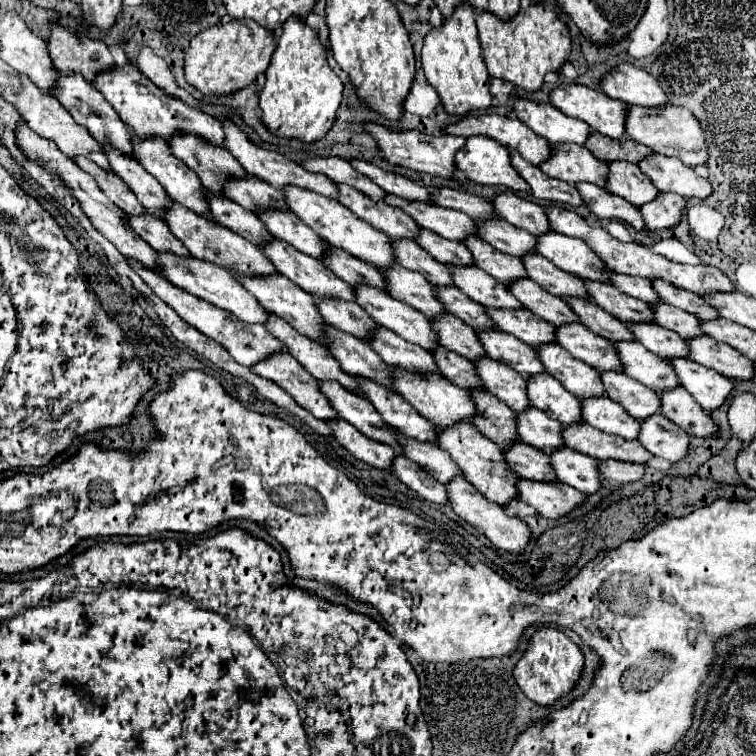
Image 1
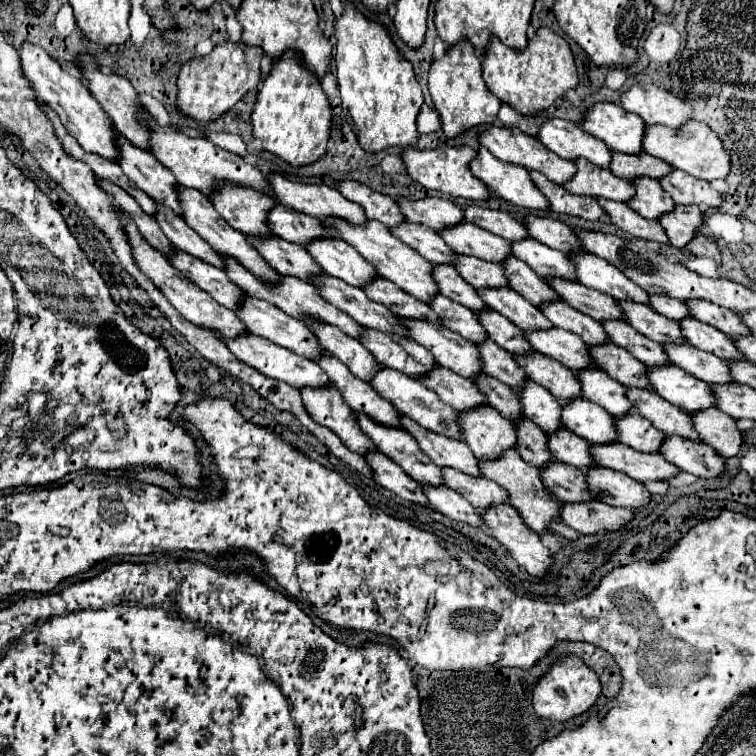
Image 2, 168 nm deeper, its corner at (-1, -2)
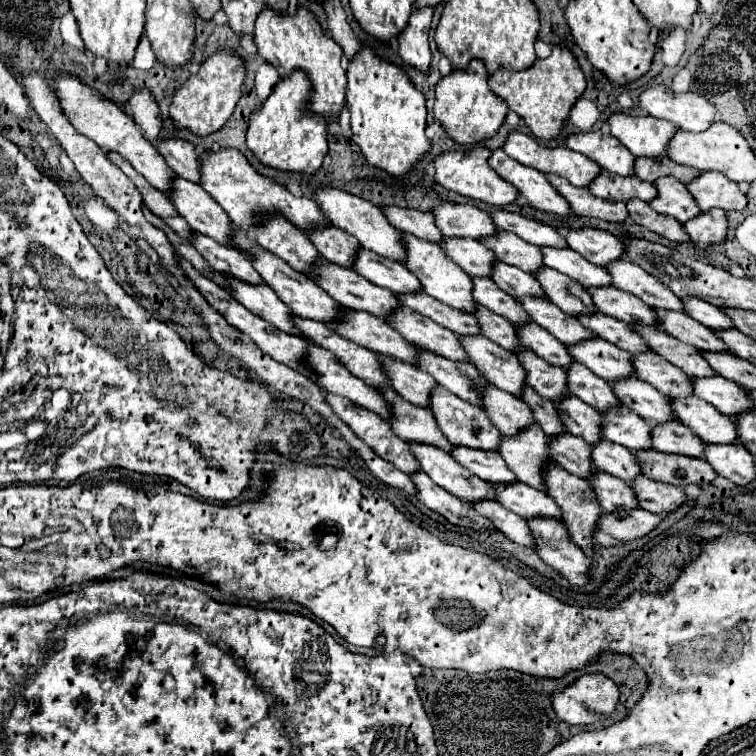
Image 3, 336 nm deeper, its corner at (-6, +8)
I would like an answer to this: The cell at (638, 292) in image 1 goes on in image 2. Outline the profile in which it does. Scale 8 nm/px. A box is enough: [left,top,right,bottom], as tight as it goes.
[649,294,689,320]

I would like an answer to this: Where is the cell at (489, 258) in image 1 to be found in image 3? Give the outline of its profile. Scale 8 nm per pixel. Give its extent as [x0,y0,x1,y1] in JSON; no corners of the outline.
[536,268,596,316]

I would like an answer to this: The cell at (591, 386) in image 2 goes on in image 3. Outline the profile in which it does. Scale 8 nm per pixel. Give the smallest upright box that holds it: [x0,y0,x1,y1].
[612,376,676,424]

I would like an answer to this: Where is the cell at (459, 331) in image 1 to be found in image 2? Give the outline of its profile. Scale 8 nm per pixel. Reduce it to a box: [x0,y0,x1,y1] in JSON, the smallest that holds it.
[477,338,527,388]

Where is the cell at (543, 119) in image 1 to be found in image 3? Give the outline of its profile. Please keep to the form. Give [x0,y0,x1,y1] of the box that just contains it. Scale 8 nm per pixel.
[566,130,634,176]

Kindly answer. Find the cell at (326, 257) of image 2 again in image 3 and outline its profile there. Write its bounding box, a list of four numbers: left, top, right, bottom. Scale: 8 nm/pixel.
[354,248,422,294]

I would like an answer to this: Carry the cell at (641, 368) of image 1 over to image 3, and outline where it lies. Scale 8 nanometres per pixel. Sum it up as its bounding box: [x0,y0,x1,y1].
[692,376,754,418]

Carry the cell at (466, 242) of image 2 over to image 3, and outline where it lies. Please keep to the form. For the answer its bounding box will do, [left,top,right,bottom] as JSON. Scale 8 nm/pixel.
[480,232,544,274]

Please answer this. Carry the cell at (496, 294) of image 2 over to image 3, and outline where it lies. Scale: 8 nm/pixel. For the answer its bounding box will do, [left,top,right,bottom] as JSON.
[520,298,596,344]

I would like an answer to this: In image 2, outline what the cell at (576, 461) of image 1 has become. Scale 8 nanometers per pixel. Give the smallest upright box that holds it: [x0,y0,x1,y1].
[585,466,651,508]

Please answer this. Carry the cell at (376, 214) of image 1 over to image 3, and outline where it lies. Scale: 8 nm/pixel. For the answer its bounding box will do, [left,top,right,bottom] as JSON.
[442,238,496,276]

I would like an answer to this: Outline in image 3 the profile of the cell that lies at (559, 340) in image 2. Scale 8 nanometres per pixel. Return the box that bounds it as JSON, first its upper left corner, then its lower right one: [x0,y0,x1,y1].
[568,338,634,382]

